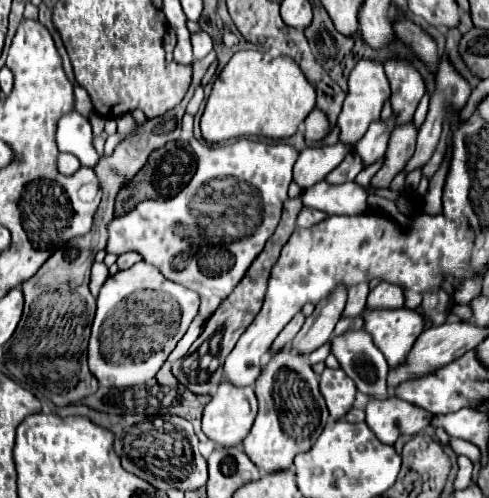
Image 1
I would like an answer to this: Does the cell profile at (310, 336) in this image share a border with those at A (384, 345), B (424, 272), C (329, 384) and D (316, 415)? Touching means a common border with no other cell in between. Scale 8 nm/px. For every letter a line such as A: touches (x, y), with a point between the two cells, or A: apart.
A: apart
B: touches (332, 291)
C: apart
D: touches (296, 352)

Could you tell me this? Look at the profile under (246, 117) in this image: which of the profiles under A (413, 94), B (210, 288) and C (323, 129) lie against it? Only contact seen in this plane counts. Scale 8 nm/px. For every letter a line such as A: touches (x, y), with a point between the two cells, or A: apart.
A: apart
B: touches (241, 137)
C: touches (308, 114)

